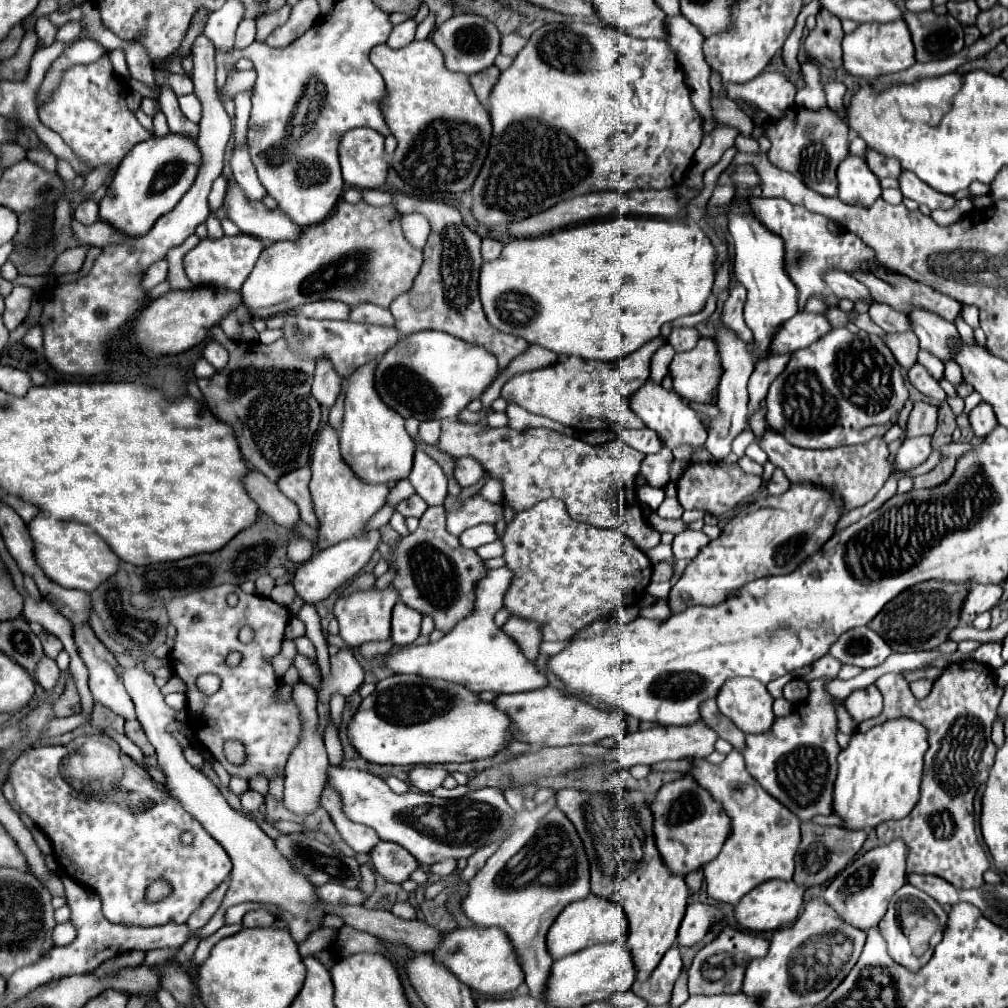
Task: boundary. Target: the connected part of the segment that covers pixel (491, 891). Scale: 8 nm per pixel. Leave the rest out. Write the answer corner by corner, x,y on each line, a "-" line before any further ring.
554,807
540,821
516,829
502,841
498,851
470,881
462,909
478,927
500,927
506,931
526,973
530,995
542,999
554,963
546,949
546,933
566,905
588,895
590,871
584,845
572,821

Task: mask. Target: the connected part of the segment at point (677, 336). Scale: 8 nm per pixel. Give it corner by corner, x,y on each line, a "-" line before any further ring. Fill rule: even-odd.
676,327
670,337
668,343
680,353
680,351
690,351
698,341
700,341
700,331
694,327

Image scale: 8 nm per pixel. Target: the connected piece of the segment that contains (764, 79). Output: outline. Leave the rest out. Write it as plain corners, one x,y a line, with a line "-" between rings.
762,73
746,85
726,85
730,99
744,99
758,105
770,119
784,115
786,107
794,103
796,85
784,73

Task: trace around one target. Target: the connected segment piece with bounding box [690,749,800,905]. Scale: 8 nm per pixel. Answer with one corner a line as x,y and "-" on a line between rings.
736,749
730,751
730,755
722,761
722,773
718,765
696,759
696,767
690,775
694,775
700,785
710,789
714,799
722,801
726,813
732,817
732,835
726,841
726,847
722,847
718,857
704,867
708,895
736,905
748,891
764,881
790,881
794,873
794,851
800,843
800,819
758,787
758,781
746,771
742,755

